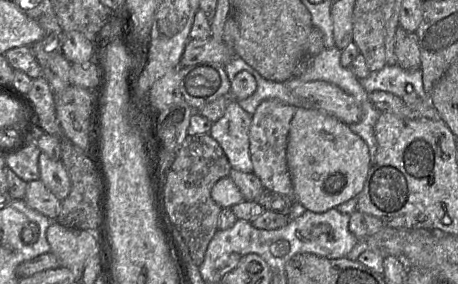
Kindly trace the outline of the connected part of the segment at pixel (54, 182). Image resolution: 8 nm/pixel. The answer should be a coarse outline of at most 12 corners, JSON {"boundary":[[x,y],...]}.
{"boundary":[[39,155],[40,180],[60,200],[70,192],[61,160]]}

